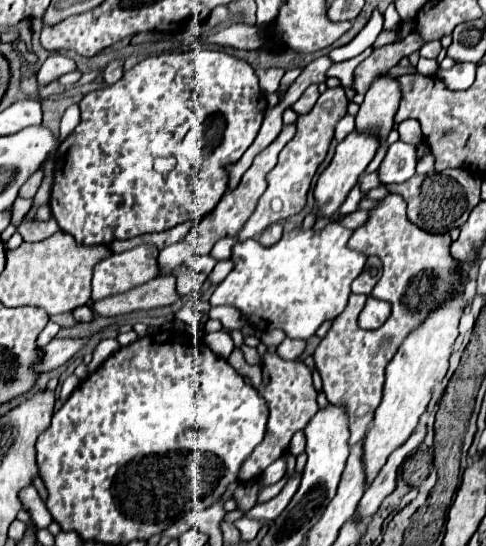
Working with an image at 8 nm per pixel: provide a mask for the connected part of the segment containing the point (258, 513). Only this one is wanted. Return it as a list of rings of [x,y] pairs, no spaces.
[[[294,473],[294,475],[286,481],[284,489],[282,489],[274,499],[270,499],[270,501],[266,501],[266,503],[262,503],[262,505],[252,507],[246,515],[248,515],[248,517],[254,517],[254,519],[266,519],[266,521],[276,519],[276,517],[284,511],[284,507],[290,503],[290,499],[294,497],[294,493],[298,491],[300,477],[302,477],[302,473]]]

